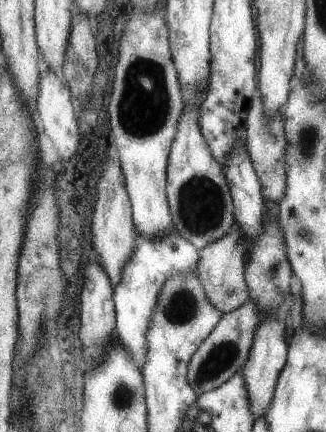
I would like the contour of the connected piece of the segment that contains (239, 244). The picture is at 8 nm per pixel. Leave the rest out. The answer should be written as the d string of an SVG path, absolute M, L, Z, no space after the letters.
M234 223L227 234L223 234L212 243L206 244L197 251L198 259L196 273L199 284L204 290L206 299L211 306L214 306L221 314L228 313L243 304L249 297L247 285L244 279L244 268L246 263L245 239Z

